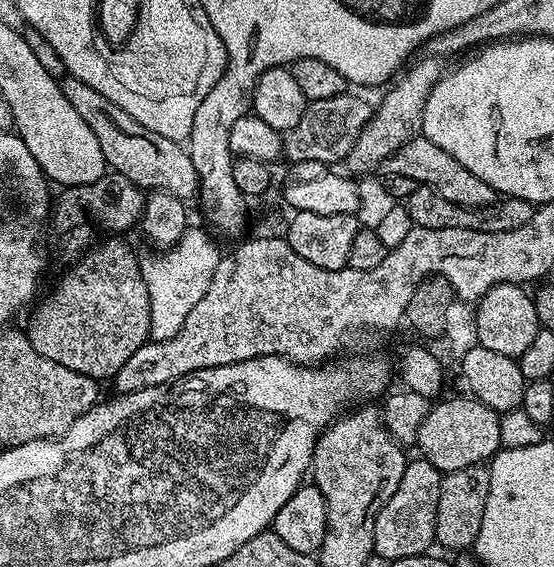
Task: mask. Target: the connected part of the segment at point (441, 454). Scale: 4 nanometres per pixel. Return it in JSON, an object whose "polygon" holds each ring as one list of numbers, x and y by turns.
{"polygon":[[466,395,463,396,456,400,440,399,432,403,425,422,421,422,417,441,418,455,444,474,453,470,465,470,465,466,474,464,486,465,501,448,500,413,489,410,489,406]]}

